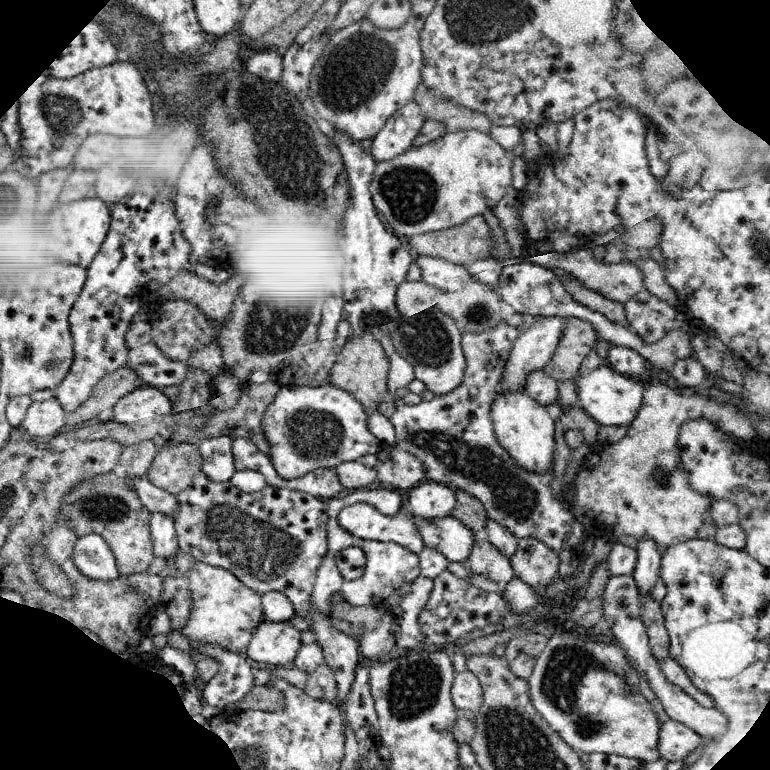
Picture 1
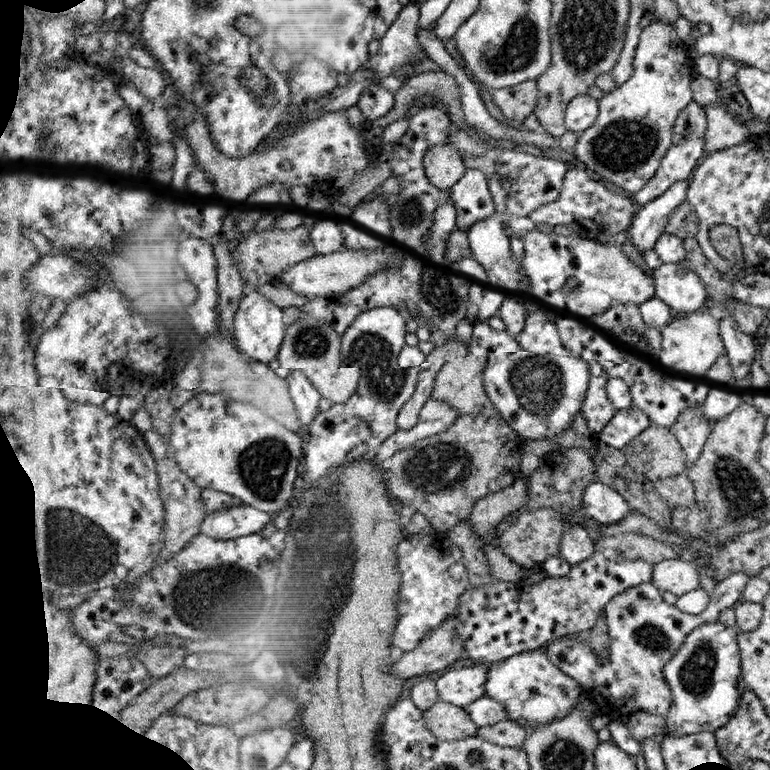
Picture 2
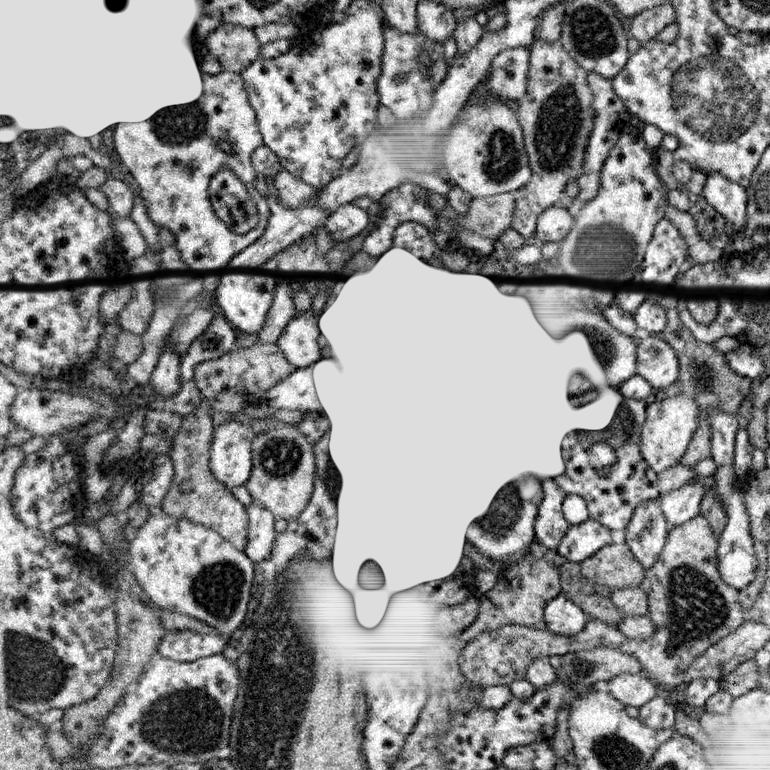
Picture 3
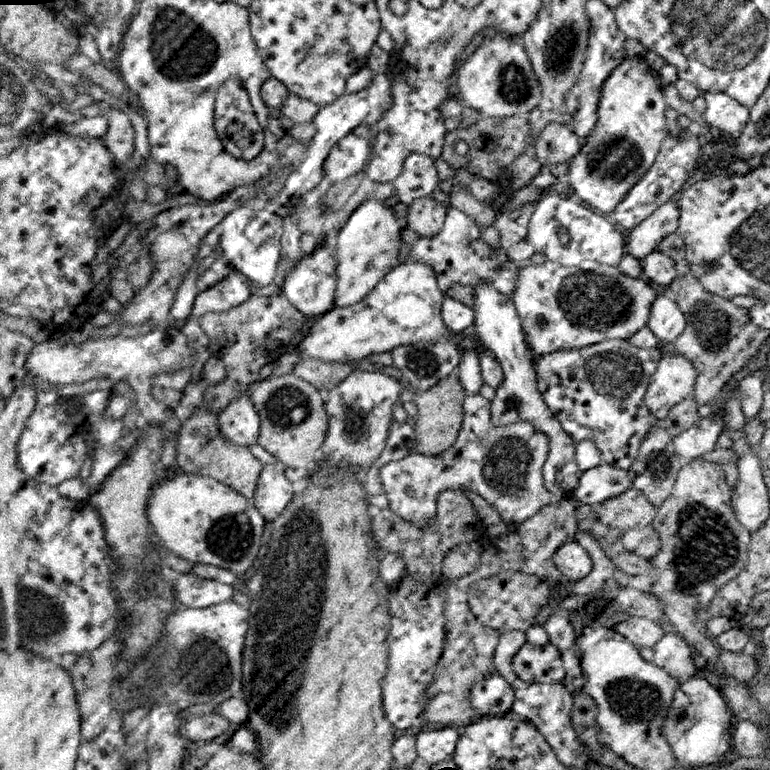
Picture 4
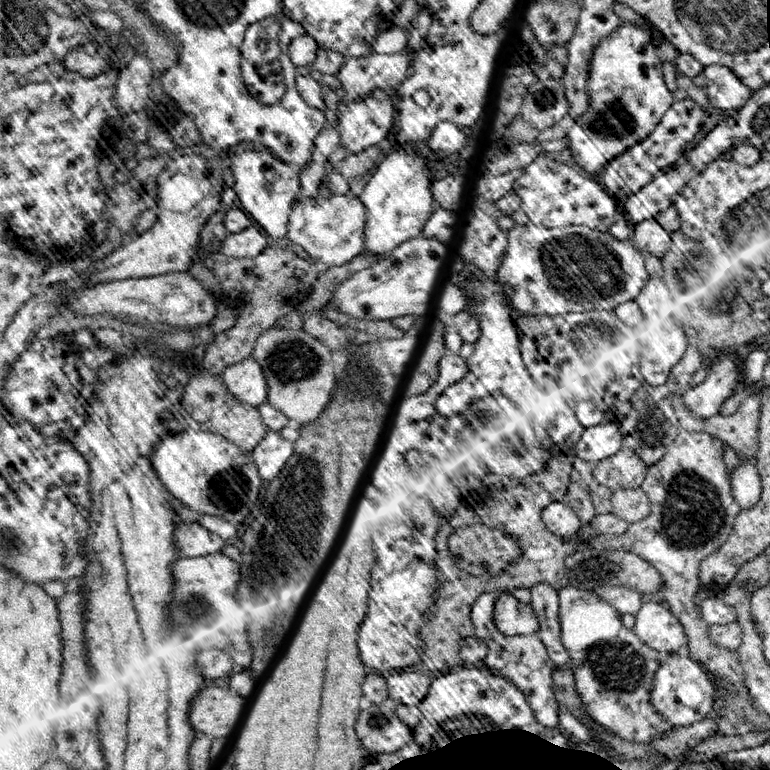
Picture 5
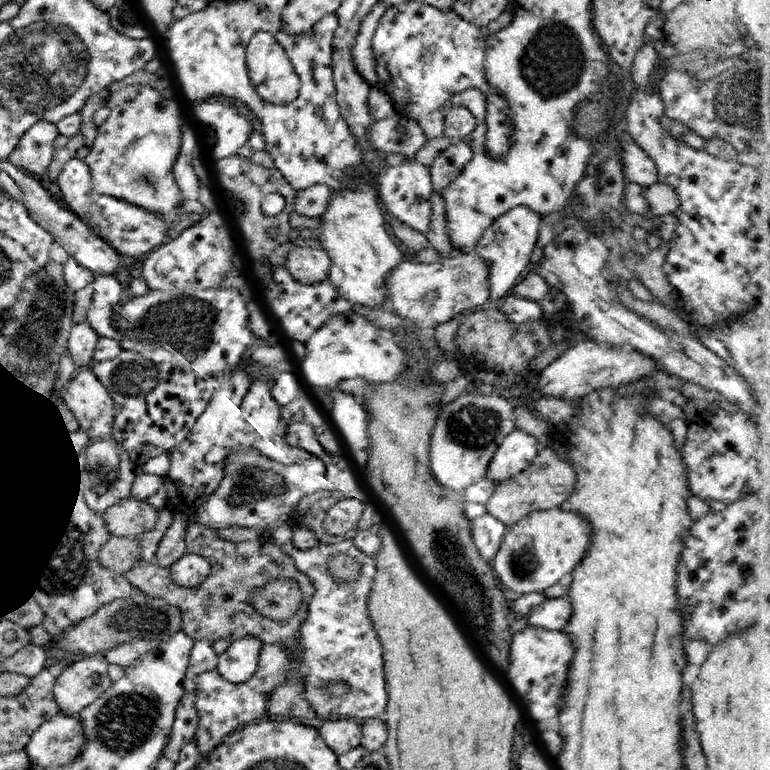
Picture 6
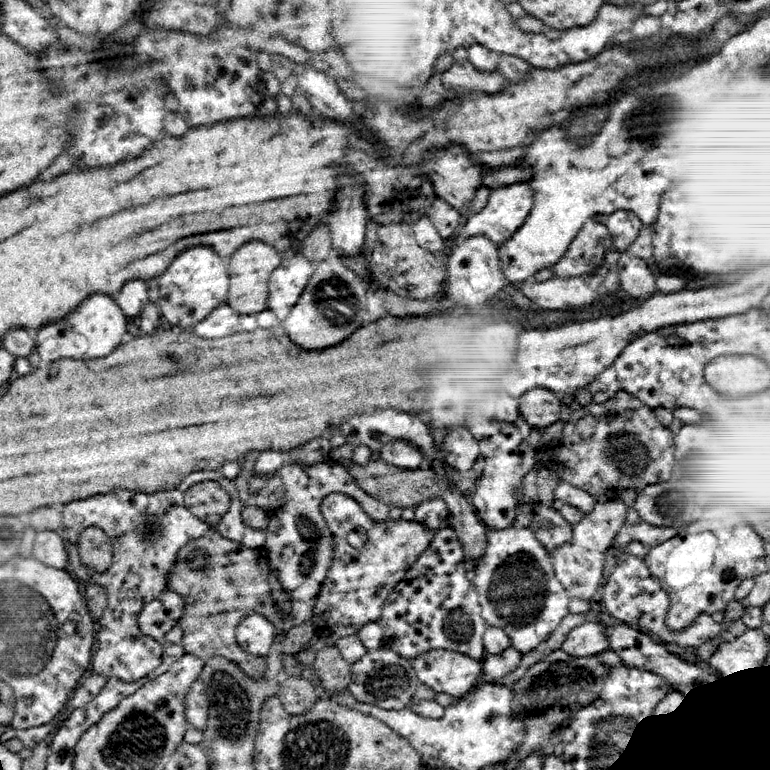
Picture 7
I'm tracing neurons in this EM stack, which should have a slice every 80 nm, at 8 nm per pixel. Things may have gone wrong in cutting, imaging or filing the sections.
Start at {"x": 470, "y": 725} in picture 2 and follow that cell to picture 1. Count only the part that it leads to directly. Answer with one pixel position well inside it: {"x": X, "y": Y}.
{"x": 97, "y": 150}

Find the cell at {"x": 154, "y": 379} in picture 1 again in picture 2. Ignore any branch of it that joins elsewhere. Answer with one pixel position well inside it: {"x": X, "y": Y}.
{"x": 578, "y": 547}

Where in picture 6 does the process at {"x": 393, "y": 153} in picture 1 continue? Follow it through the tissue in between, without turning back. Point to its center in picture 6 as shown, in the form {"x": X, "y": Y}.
{"x": 549, "y": 615}

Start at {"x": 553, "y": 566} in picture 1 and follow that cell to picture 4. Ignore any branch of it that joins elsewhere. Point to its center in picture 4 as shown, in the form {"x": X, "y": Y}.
{"x": 426, "y": 217}

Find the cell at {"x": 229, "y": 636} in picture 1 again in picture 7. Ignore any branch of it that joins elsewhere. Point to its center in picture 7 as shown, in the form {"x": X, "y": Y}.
{"x": 443, "y": 671}

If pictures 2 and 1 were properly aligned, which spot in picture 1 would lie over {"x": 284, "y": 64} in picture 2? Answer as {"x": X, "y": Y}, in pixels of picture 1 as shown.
{"x": 710, "y": 513}

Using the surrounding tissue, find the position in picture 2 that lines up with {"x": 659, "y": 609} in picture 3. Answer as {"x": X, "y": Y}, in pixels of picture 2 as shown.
{"x": 701, "y": 498}

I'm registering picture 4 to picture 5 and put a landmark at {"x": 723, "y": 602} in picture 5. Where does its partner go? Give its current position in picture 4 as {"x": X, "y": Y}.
{"x": 740, "y": 631}

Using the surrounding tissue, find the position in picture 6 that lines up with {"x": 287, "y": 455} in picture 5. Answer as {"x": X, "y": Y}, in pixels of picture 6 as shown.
{"x": 468, "y": 526}

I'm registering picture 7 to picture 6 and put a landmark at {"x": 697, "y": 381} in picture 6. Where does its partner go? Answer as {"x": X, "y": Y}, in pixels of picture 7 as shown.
{"x": 301, "y": 91}

